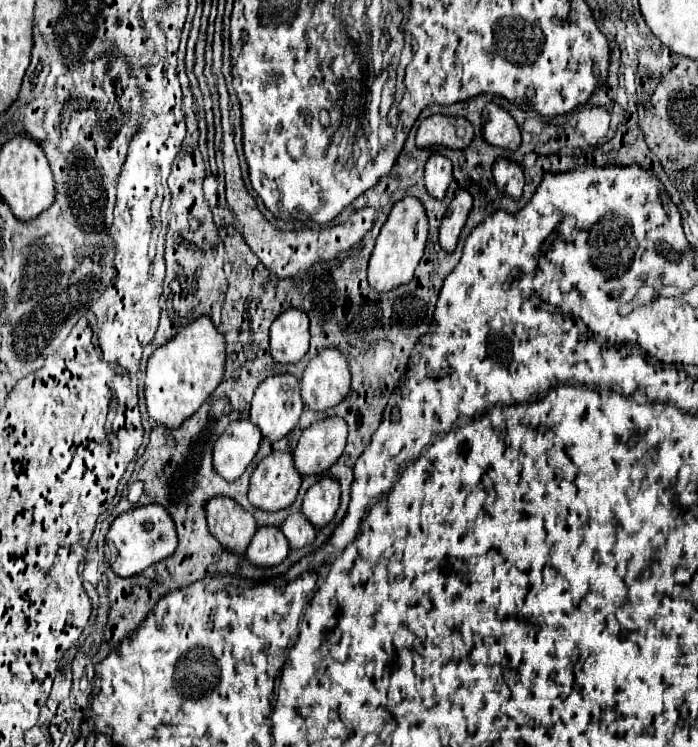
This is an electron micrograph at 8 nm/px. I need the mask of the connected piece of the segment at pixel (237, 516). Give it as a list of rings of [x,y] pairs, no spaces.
[[[212,498],[206,504],[206,518],[208,530],[224,546],[224,550],[232,550],[236,556],[244,558],[244,552],[258,528],[252,514],[244,512],[230,498]]]

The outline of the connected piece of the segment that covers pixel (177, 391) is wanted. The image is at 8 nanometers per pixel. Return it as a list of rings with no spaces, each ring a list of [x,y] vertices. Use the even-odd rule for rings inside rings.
[[[208,316],[196,318],[188,328],[176,334],[168,344],[154,350],[146,370],[146,410],[148,416],[168,428],[178,428],[192,416],[204,400],[216,390],[224,374],[224,336],[216,330]]]

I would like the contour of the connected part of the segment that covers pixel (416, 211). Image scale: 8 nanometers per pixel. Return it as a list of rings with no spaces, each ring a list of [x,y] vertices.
[[[404,196],[394,204],[380,236],[376,238],[376,246],[372,250],[368,264],[368,282],[372,284],[372,288],[376,292],[390,292],[400,284],[410,284],[414,278],[414,270],[424,254],[426,238],[428,238],[428,218],[420,200]]]

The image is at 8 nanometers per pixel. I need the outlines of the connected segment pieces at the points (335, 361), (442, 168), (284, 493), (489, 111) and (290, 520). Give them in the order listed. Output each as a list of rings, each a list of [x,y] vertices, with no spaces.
[[[334,348],[322,350],[308,362],[300,388],[304,406],[314,412],[326,412],[328,408],[338,406],[350,390],[346,358]]]
[[[434,154],[424,170],[426,190],[432,198],[442,200],[452,182],[452,162],[440,154]]]
[[[272,452],[252,472],[248,500],[256,510],[280,512],[296,500],[300,482],[302,476],[294,468],[292,454]]]
[[[488,104],[482,112],[482,120],[482,136],[490,146],[510,152],[516,152],[520,148],[520,128],[506,110],[498,108],[496,104]]]
[[[302,512],[288,516],[280,530],[282,530],[282,534],[286,536],[286,540],[288,540],[288,544],[290,544],[292,550],[304,548],[304,546],[312,544],[314,538],[316,538],[314,526],[306,520],[306,516],[304,516]]]

